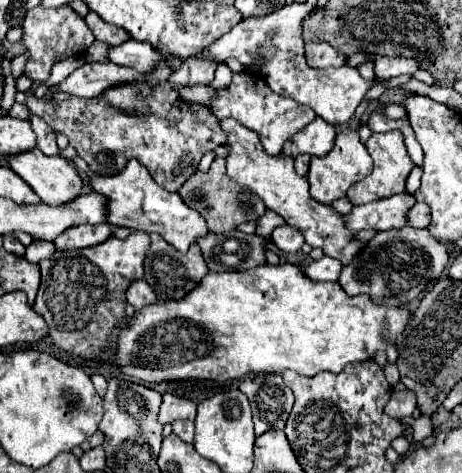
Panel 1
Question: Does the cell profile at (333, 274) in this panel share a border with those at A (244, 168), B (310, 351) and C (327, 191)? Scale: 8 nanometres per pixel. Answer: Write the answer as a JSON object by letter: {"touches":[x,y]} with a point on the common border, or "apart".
{"A":{"touches":[334,258]},"B":{"touches":[317,279]},"C":"apart"}

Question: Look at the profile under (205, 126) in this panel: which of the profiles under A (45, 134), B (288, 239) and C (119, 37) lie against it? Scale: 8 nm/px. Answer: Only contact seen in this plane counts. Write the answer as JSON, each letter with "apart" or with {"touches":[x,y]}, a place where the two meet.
{"A":{"touches":[43,119]},"B":"apart","C":"apart"}

